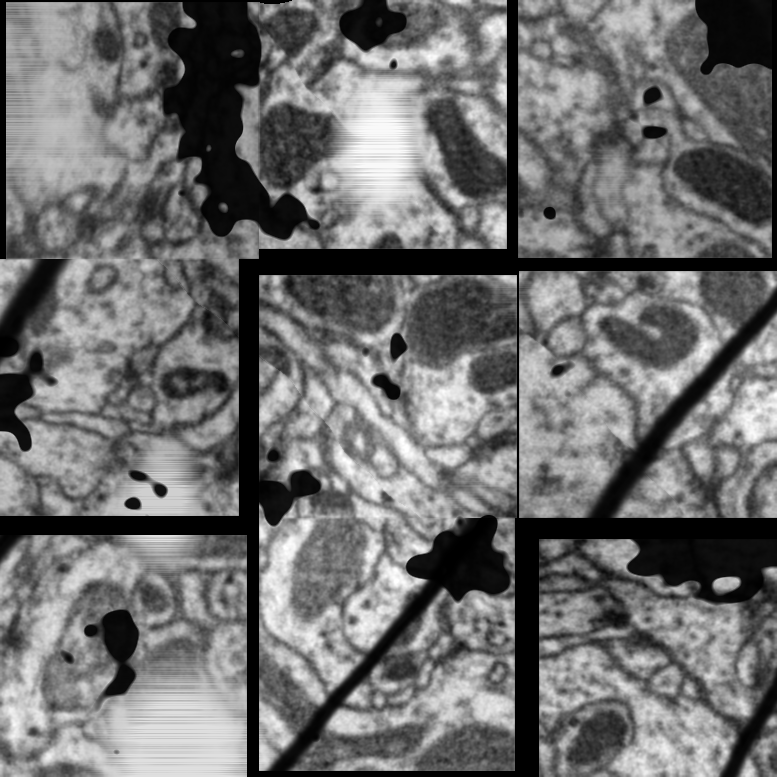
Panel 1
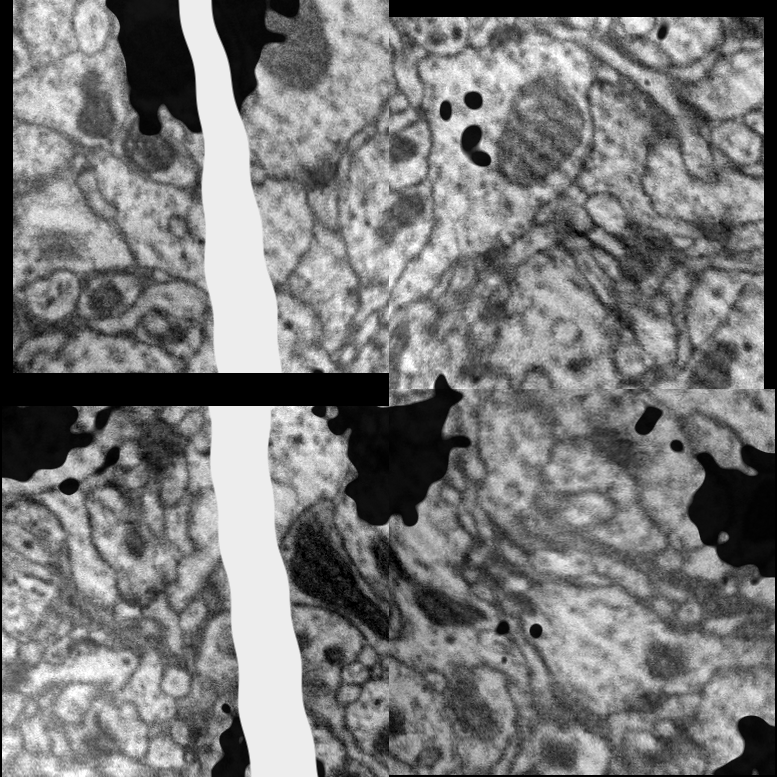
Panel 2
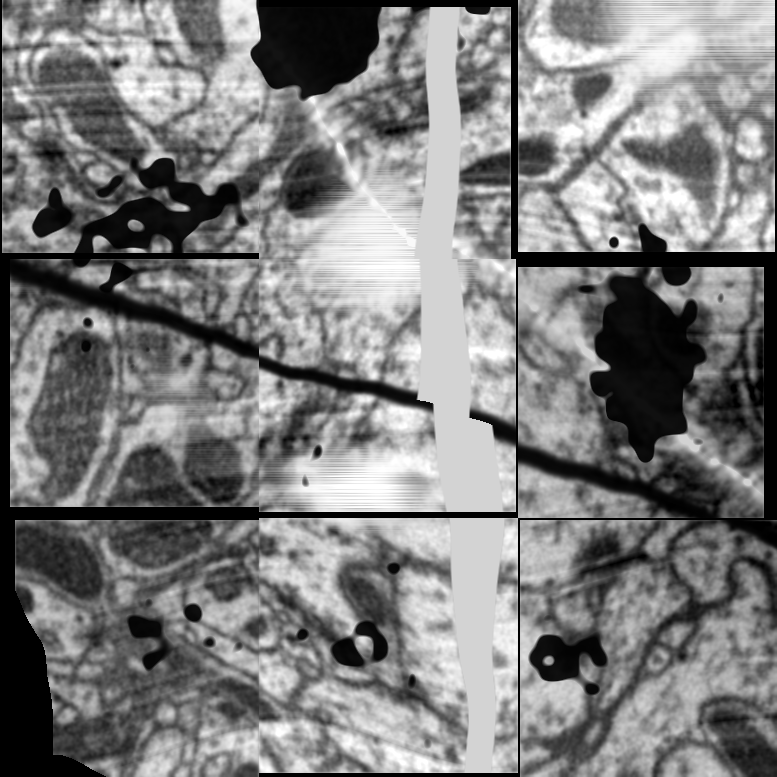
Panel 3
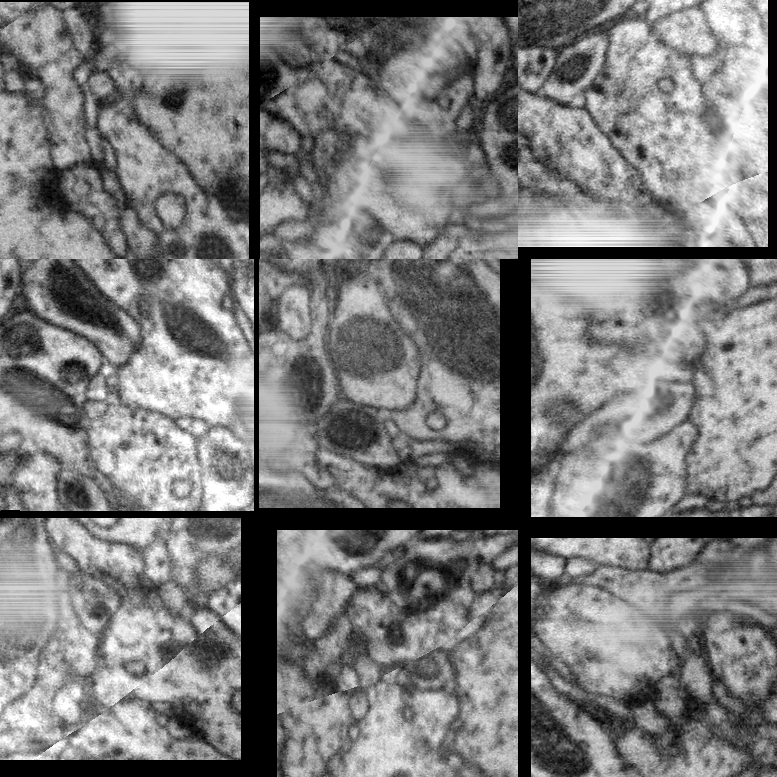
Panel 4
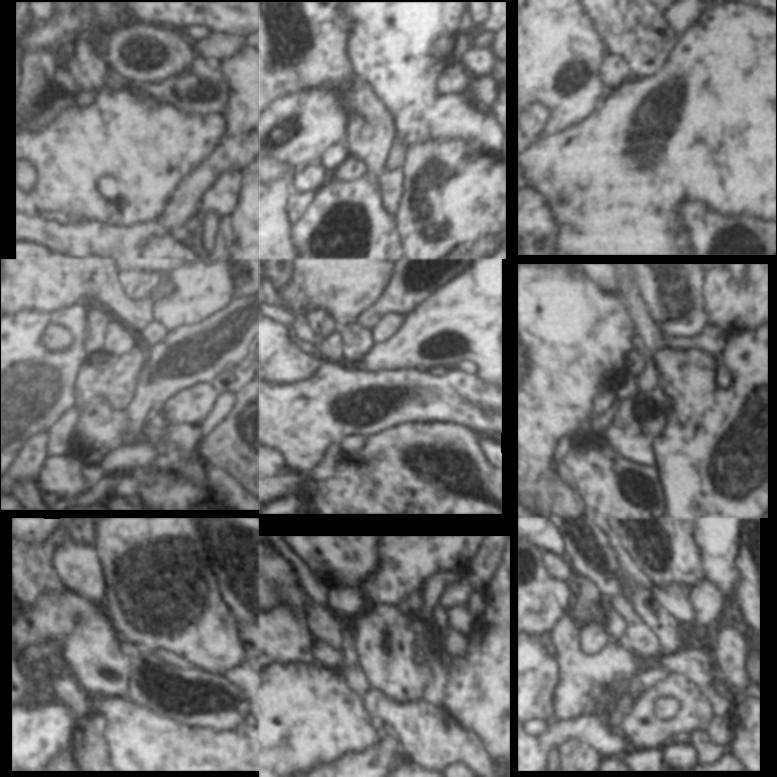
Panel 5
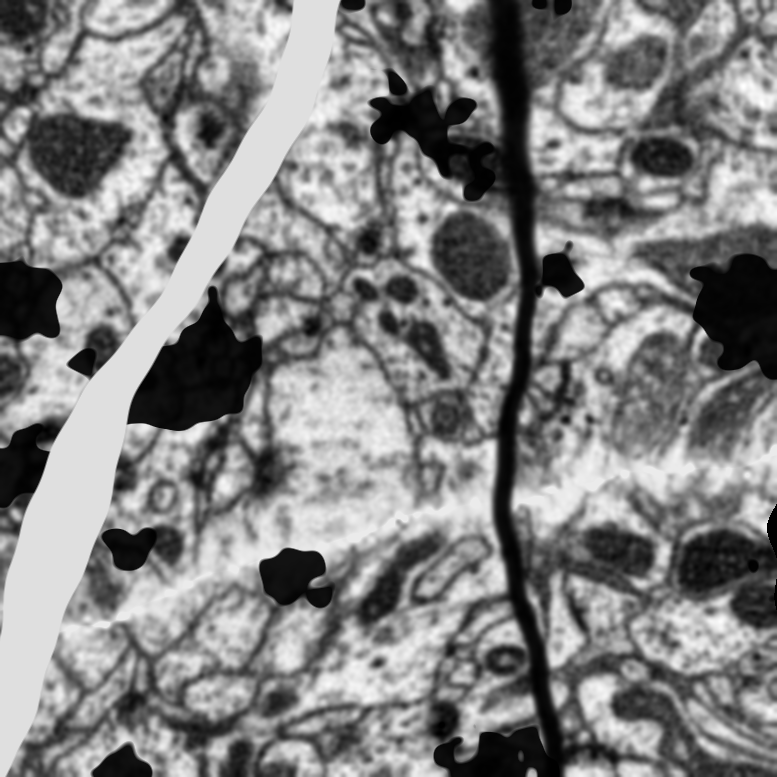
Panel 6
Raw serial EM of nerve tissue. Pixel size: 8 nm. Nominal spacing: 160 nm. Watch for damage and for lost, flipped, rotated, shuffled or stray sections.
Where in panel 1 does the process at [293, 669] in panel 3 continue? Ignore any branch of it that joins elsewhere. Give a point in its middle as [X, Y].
[316, 401]

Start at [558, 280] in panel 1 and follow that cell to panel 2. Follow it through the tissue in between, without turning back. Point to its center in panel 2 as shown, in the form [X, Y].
[622, 130]

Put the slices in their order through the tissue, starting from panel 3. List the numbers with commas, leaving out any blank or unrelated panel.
3, 1, 6, 4, 2, 5

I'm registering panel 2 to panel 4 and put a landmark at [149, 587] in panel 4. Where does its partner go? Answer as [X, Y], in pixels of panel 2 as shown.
[677, 96]

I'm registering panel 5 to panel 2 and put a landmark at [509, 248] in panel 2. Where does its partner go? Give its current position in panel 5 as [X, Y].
[493, 541]

